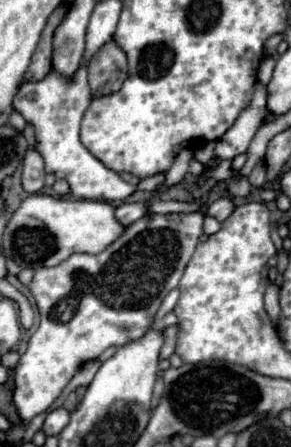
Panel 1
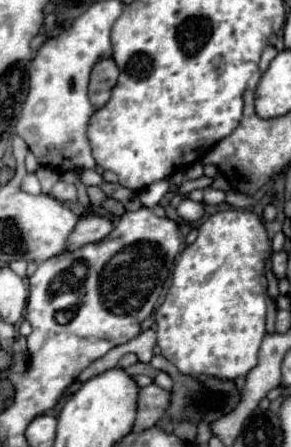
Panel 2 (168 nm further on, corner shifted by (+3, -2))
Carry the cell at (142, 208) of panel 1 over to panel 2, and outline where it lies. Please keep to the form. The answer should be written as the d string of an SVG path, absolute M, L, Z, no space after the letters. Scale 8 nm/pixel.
M91 215L89 219L81 219L73 233L69 235L67 239L67 245L65 245L65 251L75 251L79 247L85 247L87 243L97 243L101 241L103 237L107 237L113 229L113 223L107 221L105 217L99 217L99 215Z

